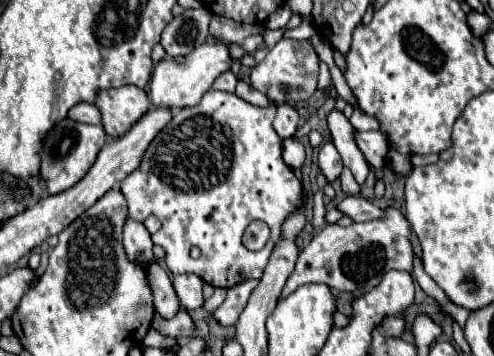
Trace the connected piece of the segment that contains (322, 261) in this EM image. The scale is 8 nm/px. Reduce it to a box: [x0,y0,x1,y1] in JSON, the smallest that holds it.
[280,209,412,301]

